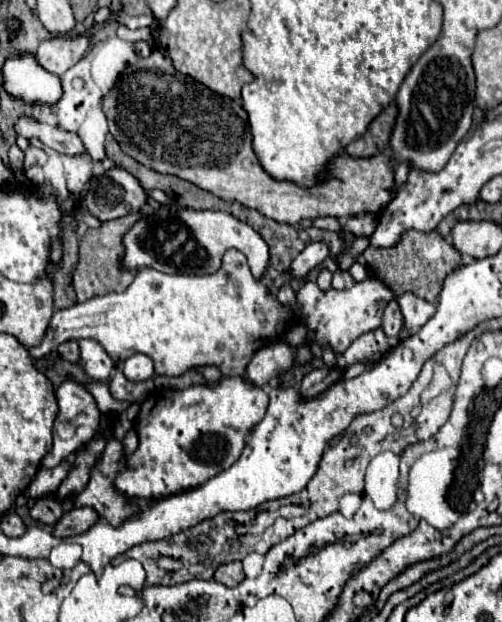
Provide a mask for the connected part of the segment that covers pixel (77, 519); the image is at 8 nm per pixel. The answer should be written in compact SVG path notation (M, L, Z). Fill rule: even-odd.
M74 507L72 511L64 513L60 521L54 525L54 537L74 537L88 531L98 521L98 513L92 507Z

